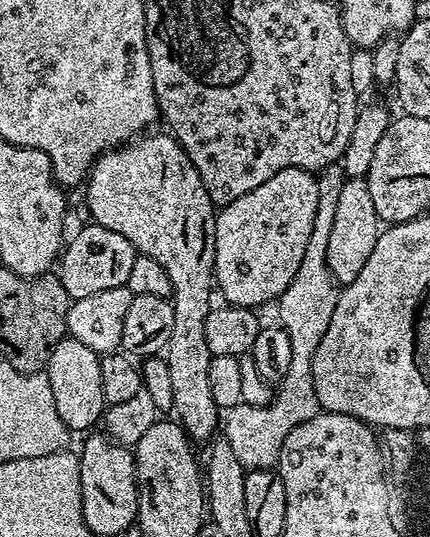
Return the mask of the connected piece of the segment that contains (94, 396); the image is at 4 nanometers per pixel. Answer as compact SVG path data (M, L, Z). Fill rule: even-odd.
M65 336L63 340L51 346L46 358L46 376L54 399L54 411L58 411L58 419L62 419L68 430L88 429L101 420L106 408L98 376L98 354L73 337Z

